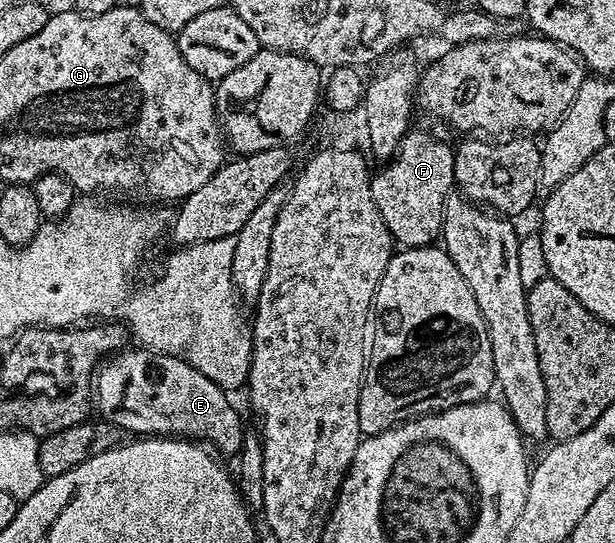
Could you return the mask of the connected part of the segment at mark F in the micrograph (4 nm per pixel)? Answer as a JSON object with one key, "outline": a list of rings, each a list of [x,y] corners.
{"outline":[[[409,131],[403,136],[394,157],[382,166],[383,170],[371,178],[371,198],[383,220],[384,230],[403,247],[427,247],[443,232],[445,199],[452,196],[455,184],[455,150],[449,144],[438,141],[431,133]]]}

